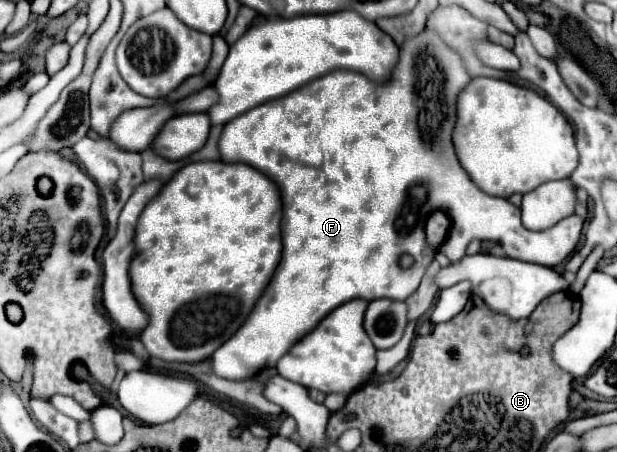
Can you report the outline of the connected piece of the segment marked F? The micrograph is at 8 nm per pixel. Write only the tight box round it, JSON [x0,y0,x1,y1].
[211,33,583,381]

